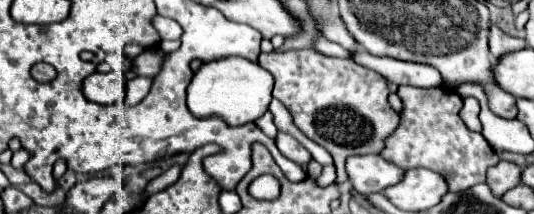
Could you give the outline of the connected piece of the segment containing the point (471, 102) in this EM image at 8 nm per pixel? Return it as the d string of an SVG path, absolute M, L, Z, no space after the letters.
M465 98L459 116L461 116L461 120L463 120L471 130L481 132L481 124L479 124L477 114L479 114L479 100L475 100L475 98Z

